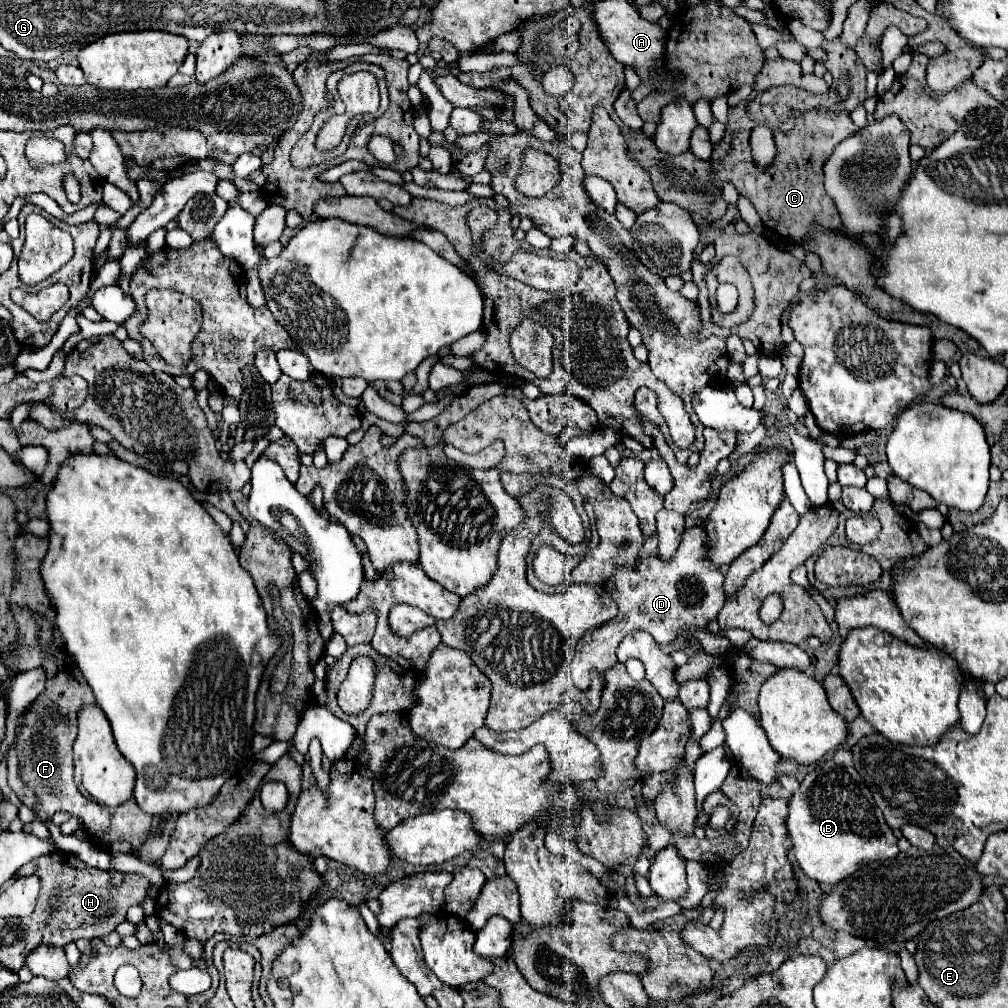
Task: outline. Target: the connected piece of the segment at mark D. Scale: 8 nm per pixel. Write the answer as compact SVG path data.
M703 528L685 530L679 548L673 558L663 560L659 554L639 556L633 566L617 564L613 576L603 584L609 596L617 602L617 616L603 626L587 632L575 648L575 656L569 663L569 676L574 686L585 691L591 684L589 672L597 670L603 674L613 668L617 662L615 650L621 640L635 630L649 632L657 644L671 644L675 632L685 630L703 630L711 618L717 618L719 608L725 604L723 574L707 562L707 534Z

